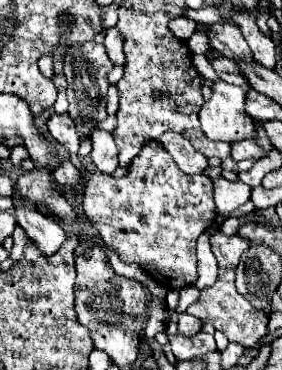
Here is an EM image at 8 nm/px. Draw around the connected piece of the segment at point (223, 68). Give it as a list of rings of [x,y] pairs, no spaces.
[[[207,51],[205,53],[207,61],[213,65],[213,69],[217,74],[219,73],[239,73],[237,65],[233,59],[227,59],[227,57],[213,57],[213,51]]]

